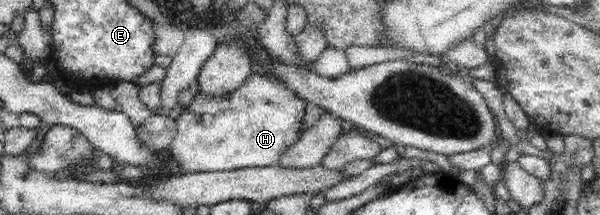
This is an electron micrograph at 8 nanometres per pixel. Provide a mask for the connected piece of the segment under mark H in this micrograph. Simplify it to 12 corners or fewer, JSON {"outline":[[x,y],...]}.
{"outline":[[269,74],[175,118],[181,174],[273,166],[306,106]]}

